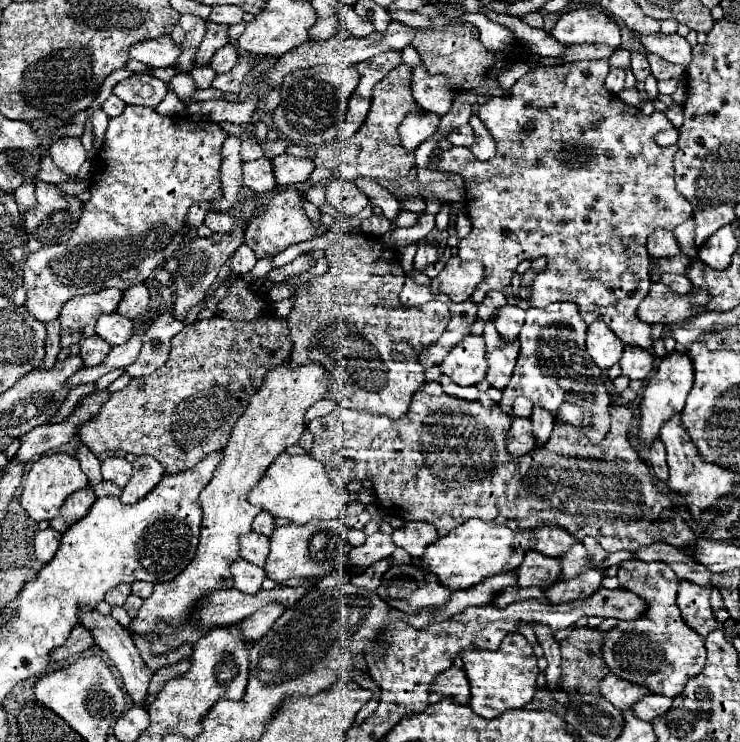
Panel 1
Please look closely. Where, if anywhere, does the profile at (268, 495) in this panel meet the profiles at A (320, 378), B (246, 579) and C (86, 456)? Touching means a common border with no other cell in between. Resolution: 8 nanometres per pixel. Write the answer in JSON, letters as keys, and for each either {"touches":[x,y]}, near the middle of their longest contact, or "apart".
{"A":{"touches":[259,481]},"B":"apart","C":"apart"}

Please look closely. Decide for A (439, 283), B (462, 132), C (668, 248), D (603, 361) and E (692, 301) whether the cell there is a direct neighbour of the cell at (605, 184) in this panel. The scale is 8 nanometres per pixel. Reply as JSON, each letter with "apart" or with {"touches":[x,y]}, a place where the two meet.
{"A":{"touches":[484,271]},"B":{"touches":[460,146]},"C":{"touches":[647,249]},"D":{"touches":[609,328]},"E":{"touches":[640,304]}}

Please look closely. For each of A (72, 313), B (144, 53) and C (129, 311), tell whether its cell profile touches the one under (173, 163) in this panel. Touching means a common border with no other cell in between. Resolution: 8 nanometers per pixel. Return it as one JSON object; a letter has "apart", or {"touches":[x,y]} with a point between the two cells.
{"A":{"touches":[88,293]},"B":"apart","C":{"touches":[134,285]}}

